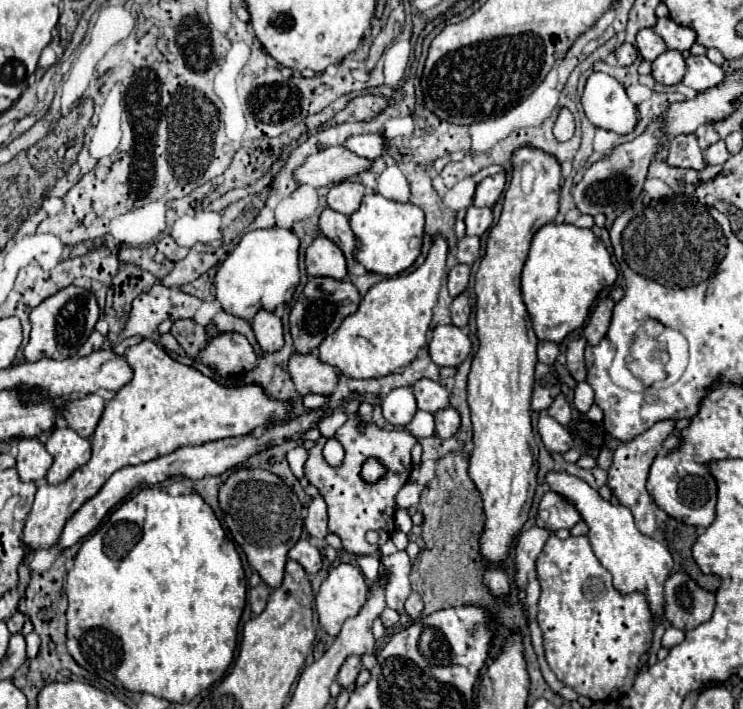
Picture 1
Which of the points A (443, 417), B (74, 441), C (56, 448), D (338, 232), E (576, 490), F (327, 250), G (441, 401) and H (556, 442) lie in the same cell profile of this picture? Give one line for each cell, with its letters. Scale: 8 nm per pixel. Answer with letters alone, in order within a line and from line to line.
A
B C
D
E
F
G
H

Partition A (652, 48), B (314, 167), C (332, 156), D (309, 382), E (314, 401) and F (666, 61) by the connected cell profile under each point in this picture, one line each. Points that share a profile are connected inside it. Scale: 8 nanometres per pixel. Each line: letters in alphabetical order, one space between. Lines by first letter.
A
B C
D
E
F

